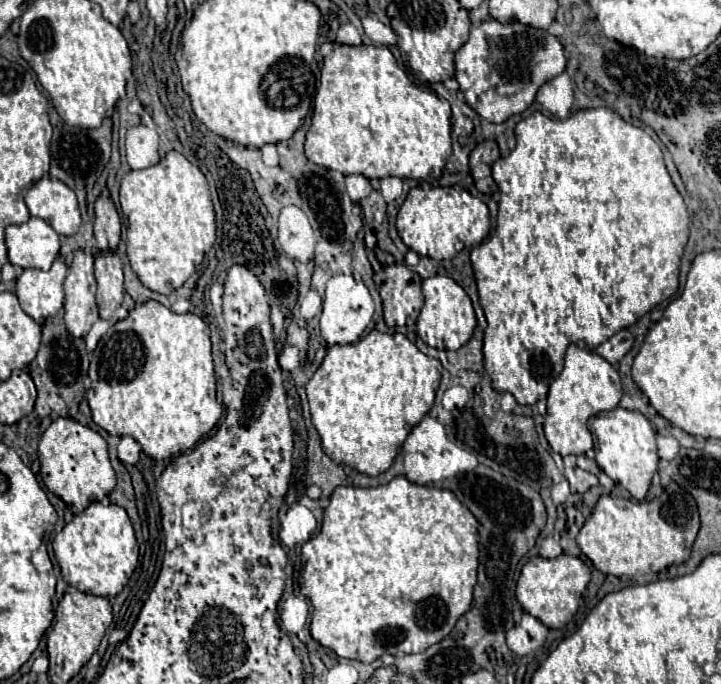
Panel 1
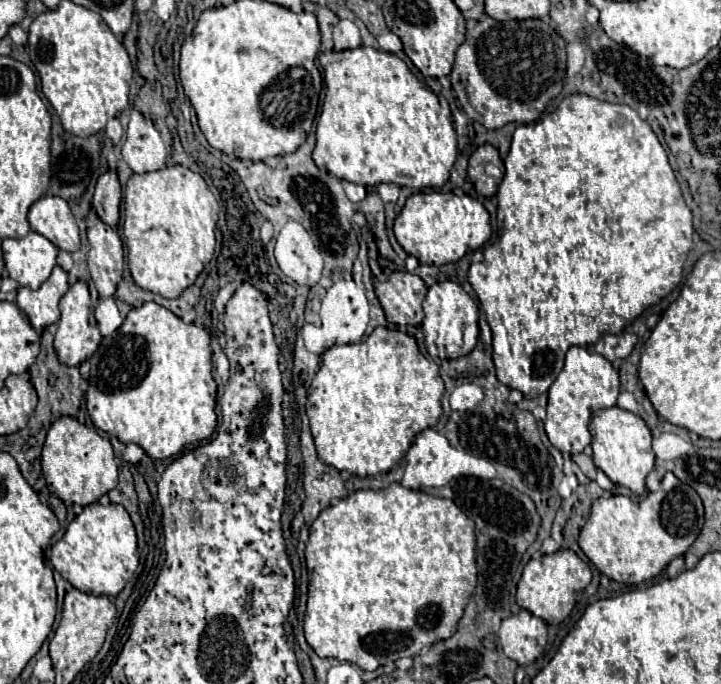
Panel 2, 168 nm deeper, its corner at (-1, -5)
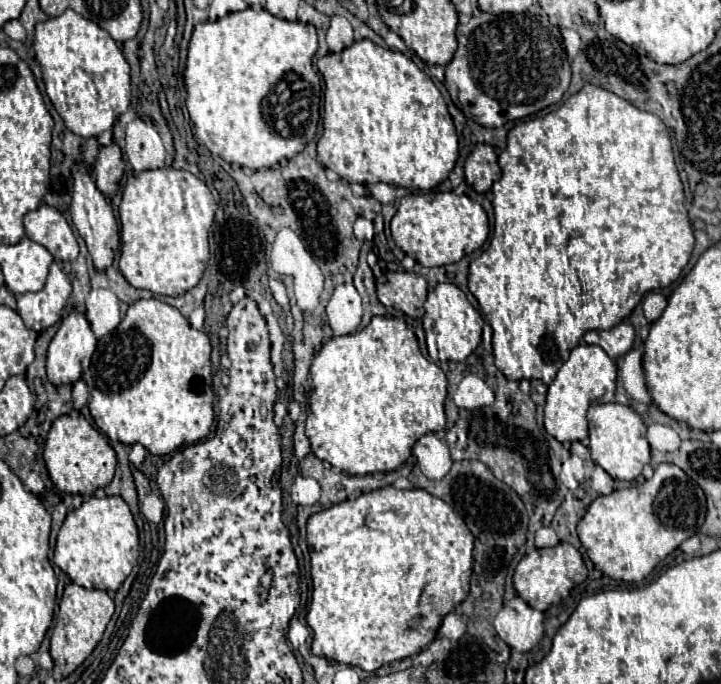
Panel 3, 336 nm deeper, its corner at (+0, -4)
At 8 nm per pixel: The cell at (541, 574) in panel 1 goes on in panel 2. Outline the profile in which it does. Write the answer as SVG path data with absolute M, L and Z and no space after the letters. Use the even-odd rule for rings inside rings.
M560 549L552 555L542 555L538 559L530 559L522 571L516 591L516 603L530 611L532 615L544 619L548 625L562 623L576 605L576 593L584 591L590 583L592 573L588 563L584 563L574 551Z

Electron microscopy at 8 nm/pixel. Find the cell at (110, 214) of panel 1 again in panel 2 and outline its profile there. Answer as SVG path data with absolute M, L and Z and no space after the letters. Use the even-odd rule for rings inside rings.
M106 171L96 183L96 193L92 201L92 207L98 213L102 223L108 223L110 227L118 225L120 199L122 199L122 191L118 183L118 175L112 171Z

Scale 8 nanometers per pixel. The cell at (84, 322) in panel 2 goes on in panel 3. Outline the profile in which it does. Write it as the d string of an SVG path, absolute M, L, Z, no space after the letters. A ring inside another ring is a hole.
M69 312L61 320L61 326L49 344L49 354L47 354L47 378L49 378L49 382L53 386L75 384L83 376L83 372L89 368L95 346L97 346L97 338L95 338L87 318L79 312Z

